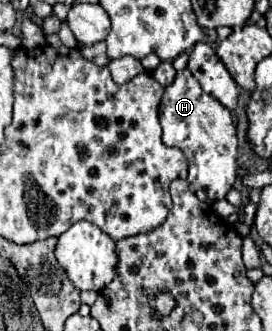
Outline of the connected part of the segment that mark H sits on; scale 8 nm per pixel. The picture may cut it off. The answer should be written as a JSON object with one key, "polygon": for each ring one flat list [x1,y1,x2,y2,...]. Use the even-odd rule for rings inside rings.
{"polygon":[[189,69,177,71,175,81,165,87,165,95,159,105,159,123,163,129,163,143,179,147,189,163,189,187,191,191,207,203,225,199,227,191,233,187,237,169,237,135,231,113,211,95,203,93,199,81]]}

